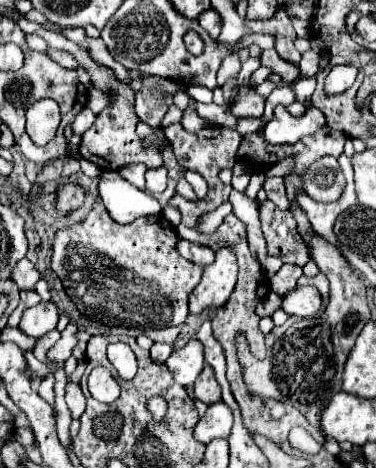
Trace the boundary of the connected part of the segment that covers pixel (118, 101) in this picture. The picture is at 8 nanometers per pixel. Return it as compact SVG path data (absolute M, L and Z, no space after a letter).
M21 19L19 21L19 27L25 31L25 33L35 33L39 37L43 37L47 41L49 47L53 49L61 49L61 51L69 51L77 63L81 67L85 67L93 79L93 85L105 93L111 95L111 107L101 111L93 123L91 129L87 129L81 137L81 145L79 145L79 153L83 159L95 163L99 169L103 171L117 171L129 163L145 163L147 167L159 167L163 165L163 159L161 159L161 153L155 149L155 147L149 147L149 149L143 149L141 147L141 141L135 133L135 125L137 125L137 115L135 115L135 109L133 109L133 99L135 99L135 89L117 81L113 71L109 67L103 67L99 63L95 63L83 49L79 49L73 41L65 39L61 33L53 33L53 31L45 31L39 23L31 23L27 19Z

